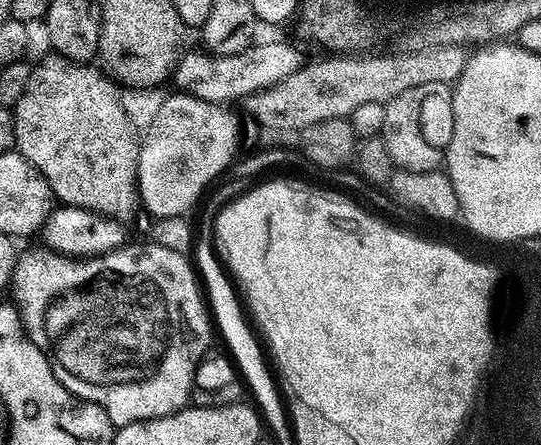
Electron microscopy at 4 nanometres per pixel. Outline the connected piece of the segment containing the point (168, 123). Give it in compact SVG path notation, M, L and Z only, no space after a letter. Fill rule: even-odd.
M175 92L151 118L139 147L138 188L142 207L156 219L182 216L203 190L236 159L241 126L232 109Z

